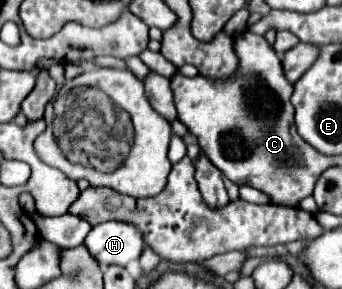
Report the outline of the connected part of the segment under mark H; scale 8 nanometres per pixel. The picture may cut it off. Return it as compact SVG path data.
M104 222L90 230L84 246L100 266L126 266L142 254L144 240L134 226L124 222Z

